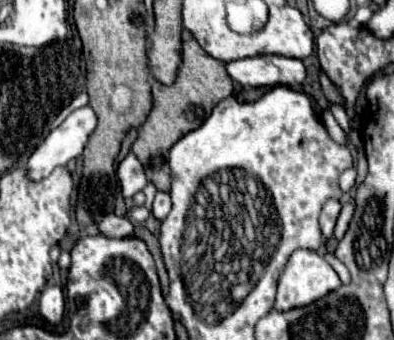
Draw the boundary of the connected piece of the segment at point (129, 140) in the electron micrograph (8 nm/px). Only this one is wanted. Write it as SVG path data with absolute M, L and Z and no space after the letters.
M136 128L130 129L127 132L125 138L123 139L119 156L117 156L115 160L116 168L118 164L125 158L125 156L131 151L132 144L135 142L136 138L137 138L137 129Z

